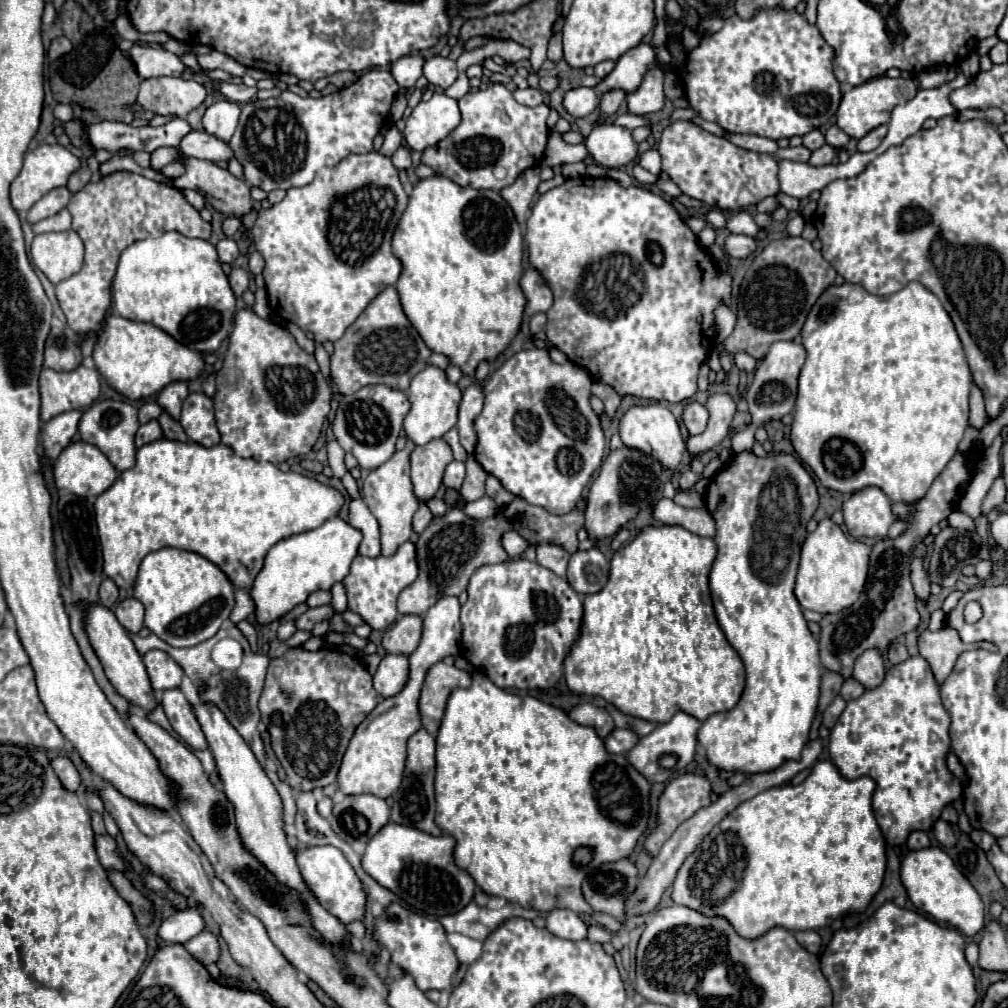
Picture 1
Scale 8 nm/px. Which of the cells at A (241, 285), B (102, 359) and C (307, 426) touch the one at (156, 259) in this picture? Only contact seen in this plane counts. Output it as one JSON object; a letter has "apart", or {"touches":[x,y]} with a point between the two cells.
{"A":{"touches":[232,290]},"B":{"touches":[161,330]},"C":{"touches":[232,324]}}

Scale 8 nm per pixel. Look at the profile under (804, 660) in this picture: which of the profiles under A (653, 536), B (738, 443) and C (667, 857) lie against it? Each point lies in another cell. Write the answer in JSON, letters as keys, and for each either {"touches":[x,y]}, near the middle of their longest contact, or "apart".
{"A":{"touches":[724,635]},"B":{"touches":[742,452]},"C":{"touches":[783,763]}}

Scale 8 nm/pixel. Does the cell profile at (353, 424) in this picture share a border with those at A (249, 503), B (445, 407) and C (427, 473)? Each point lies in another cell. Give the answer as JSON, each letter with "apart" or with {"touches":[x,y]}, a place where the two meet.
{"A":"apart","B":{"touches":[408,410]},"C":"apart"}

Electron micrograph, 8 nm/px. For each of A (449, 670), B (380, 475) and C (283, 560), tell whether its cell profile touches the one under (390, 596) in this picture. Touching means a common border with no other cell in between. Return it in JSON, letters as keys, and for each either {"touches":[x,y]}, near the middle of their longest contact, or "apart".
{"A":"apart","B":{"touches":[397,548]},"C":{"touches":[349,568]}}

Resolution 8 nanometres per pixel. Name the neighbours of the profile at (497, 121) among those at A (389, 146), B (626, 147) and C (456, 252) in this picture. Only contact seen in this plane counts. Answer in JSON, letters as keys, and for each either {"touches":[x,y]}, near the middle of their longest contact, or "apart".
{"A":"apart","B":"apart","C":{"touches":[467,186]}}

